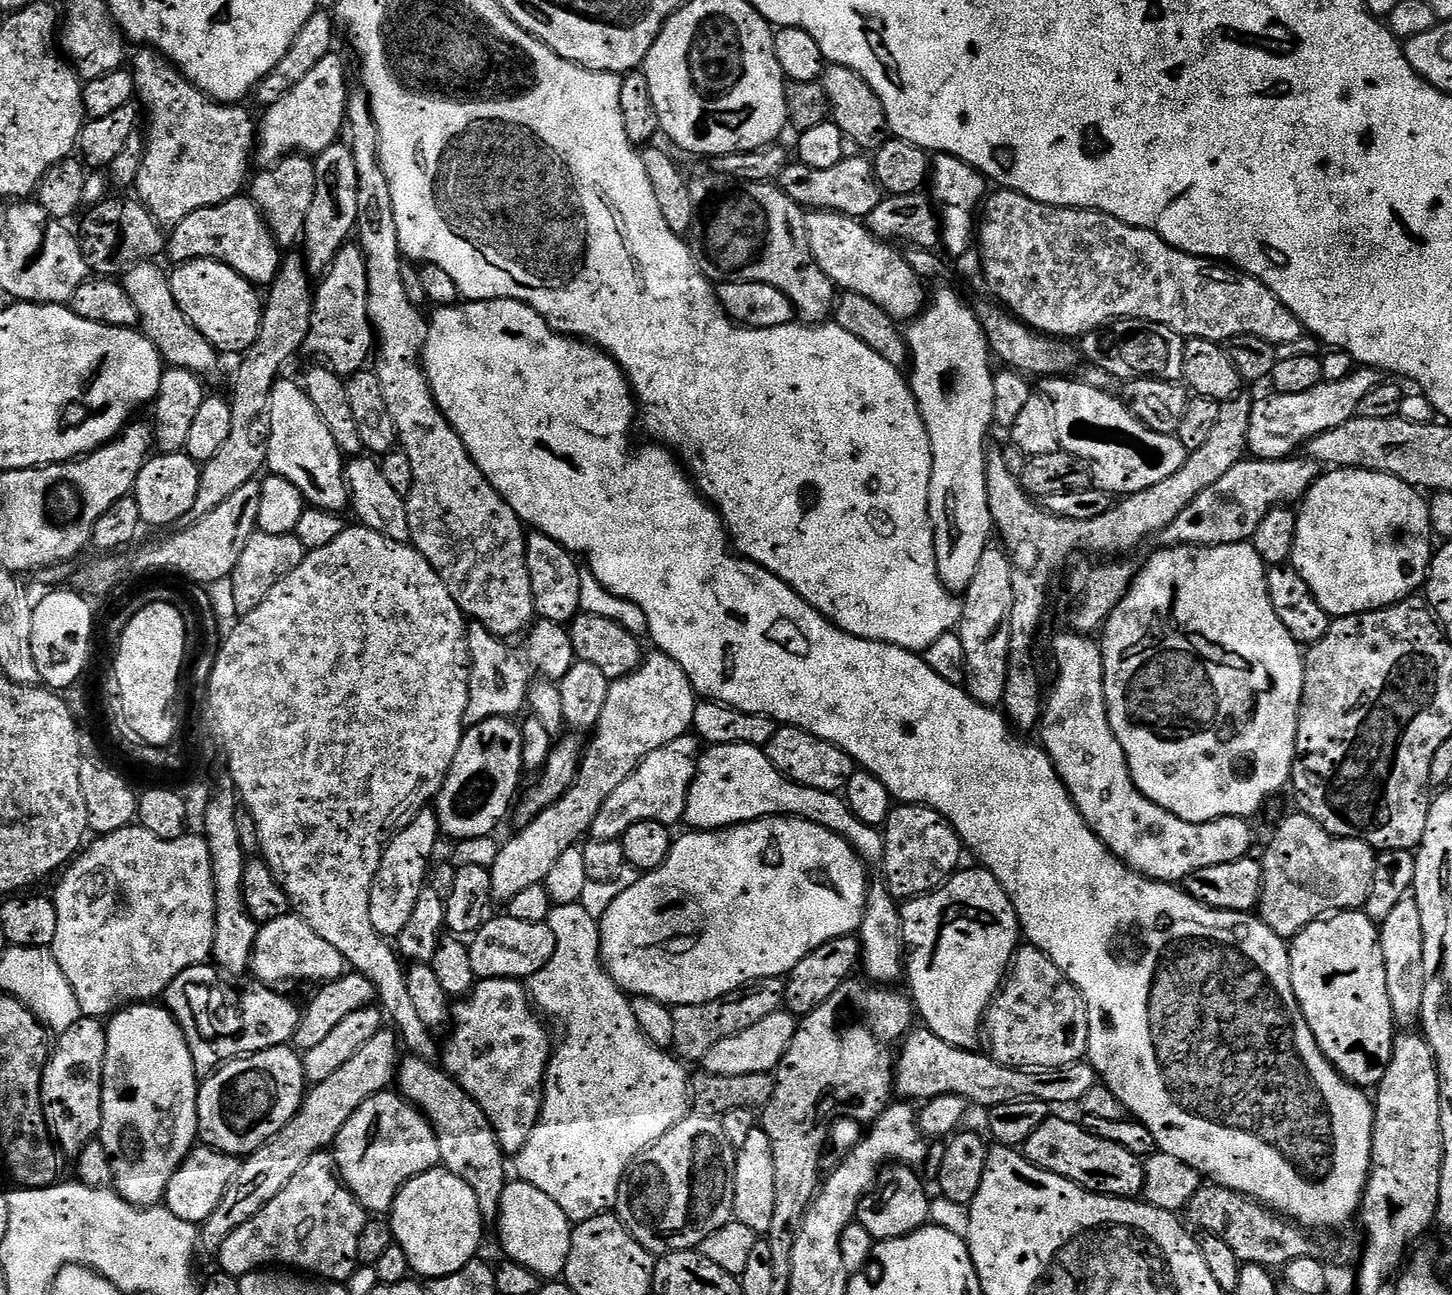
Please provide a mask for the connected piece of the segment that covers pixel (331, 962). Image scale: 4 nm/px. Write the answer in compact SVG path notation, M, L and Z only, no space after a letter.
M289 914L274 918L274 922L259 925L252 950L251 975L256 975L261 985L280 986L287 980L316 980L327 982L345 975L346 961L338 949L330 946L326 938L318 938L301 916Z

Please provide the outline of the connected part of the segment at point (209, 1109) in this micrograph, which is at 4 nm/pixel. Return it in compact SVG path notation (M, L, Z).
M288 1046L229 1060L205 1080L208 1081L203 1081L196 1093L199 1139L207 1147L233 1158L248 1156L274 1138L294 1118L306 1091L303 1059Z

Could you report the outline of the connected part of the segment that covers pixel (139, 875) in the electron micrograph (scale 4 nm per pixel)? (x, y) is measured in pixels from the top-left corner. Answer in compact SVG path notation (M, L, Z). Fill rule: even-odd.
M129 826L118 829L114 833L97 835L92 841L94 841L93 844L89 843L63 869L59 877L61 878L60 885L56 888L56 896L54 895L58 928L54 930L54 942L50 951L52 957L56 959L56 965L66 976L66 982L70 982L81 1013L88 1018L108 1018L131 1005L152 1002L163 997L170 982L178 978L182 970L203 964L211 957L214 942L214 878L210 874L210 850L206 846L203 835L200 834L196 836L185 834L176 840L163 840L154 838L150 830L139 826Z

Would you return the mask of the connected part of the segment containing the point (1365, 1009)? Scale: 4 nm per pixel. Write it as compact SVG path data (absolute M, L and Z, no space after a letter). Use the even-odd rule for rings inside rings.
M1363 910L1337 912L1315 920L1291 937L1288 957L1292 989L1322 1054L1349 1084L1355 1084L1361 1090L1375 1089L1386 1074L1386 1066L1390 1066L1394 1039L1394 1021L1390 994L1386 994L1386 966L1378 925Z

